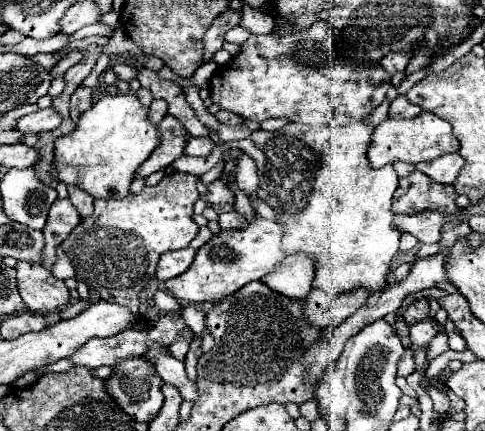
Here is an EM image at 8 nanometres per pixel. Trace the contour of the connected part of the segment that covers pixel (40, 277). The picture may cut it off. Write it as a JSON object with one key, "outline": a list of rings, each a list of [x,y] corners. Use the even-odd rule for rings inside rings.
{"outline":[[[18,261],[16,273],[18,273],[18,291],[28,309],[46,315],[70,303],[70,293],[66,291],[64,281],[56,279],[50,273],[50,269],[36,263]]]}

